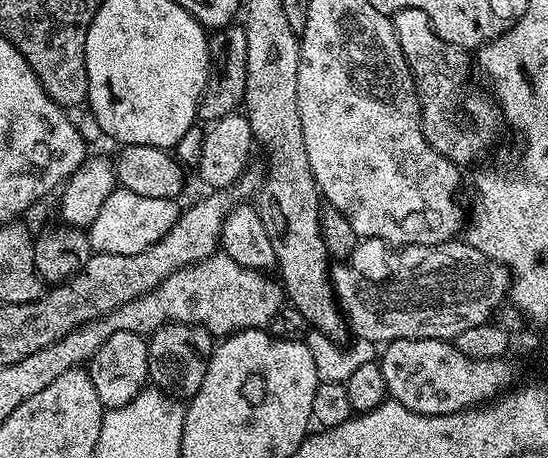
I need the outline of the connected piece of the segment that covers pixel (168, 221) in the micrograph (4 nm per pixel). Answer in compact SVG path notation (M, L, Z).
M116 187L109 198L105 198L105 206L101 206L101 214L91 224L92 253L96 252L140 252L166 234L177 222L181 208L175 200L165 198L141 198L141 194L133 194L129 190Z

